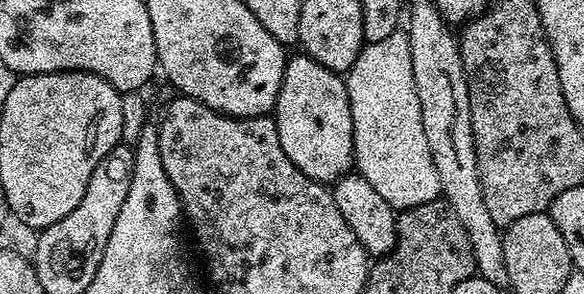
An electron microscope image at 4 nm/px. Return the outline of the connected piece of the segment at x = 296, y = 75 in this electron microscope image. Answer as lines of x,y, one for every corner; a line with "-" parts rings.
303,53
289,58
284,64
282,89
278,93
278,101
274,108
274,118
278,129
278,141
282,141
282,150
286,157
306,173
314,181
331,185
342,175
349,174
354,163
354,121
350,117
350,97
348,84
337,72
326,69

